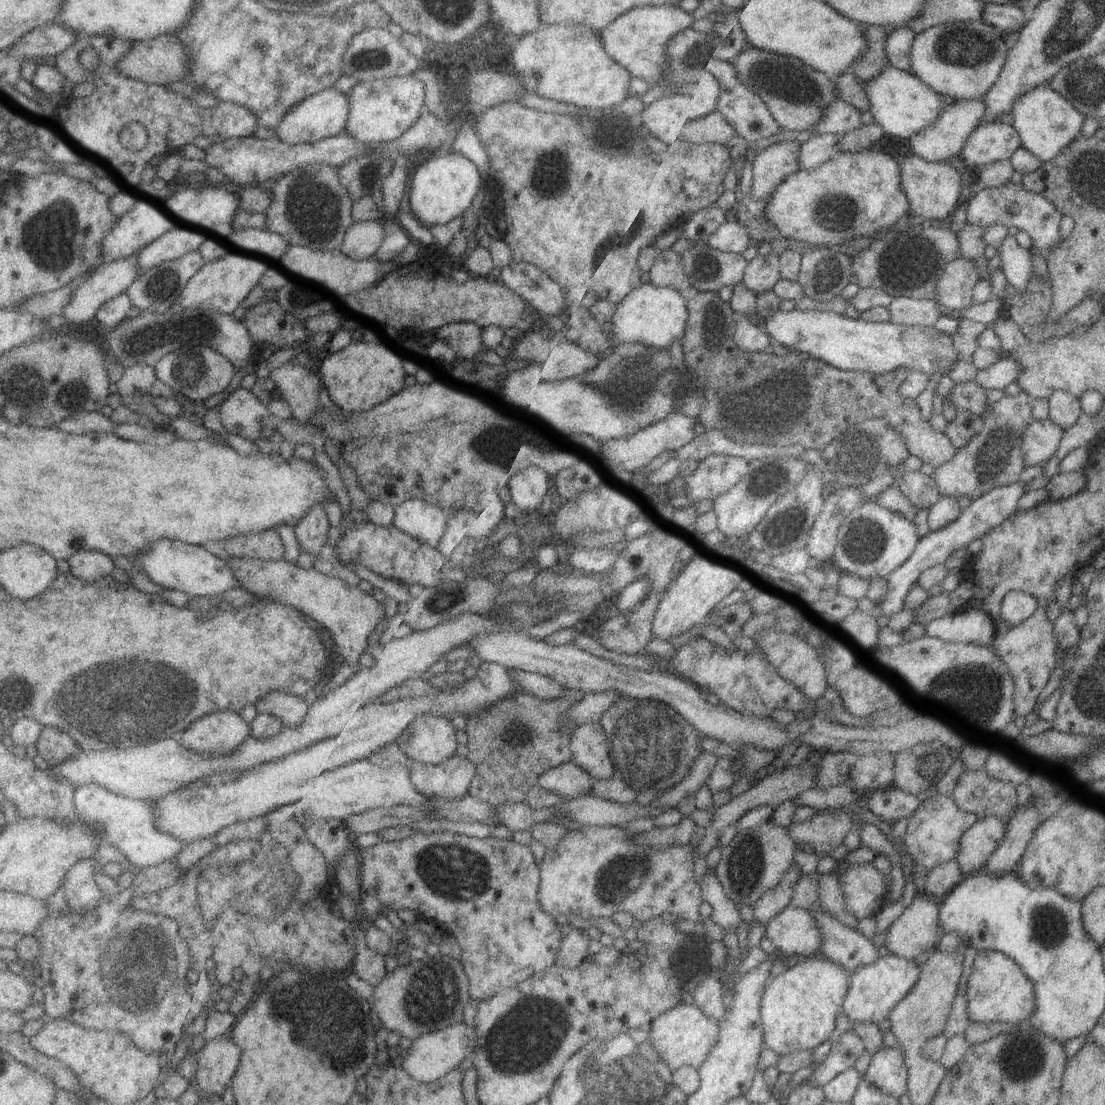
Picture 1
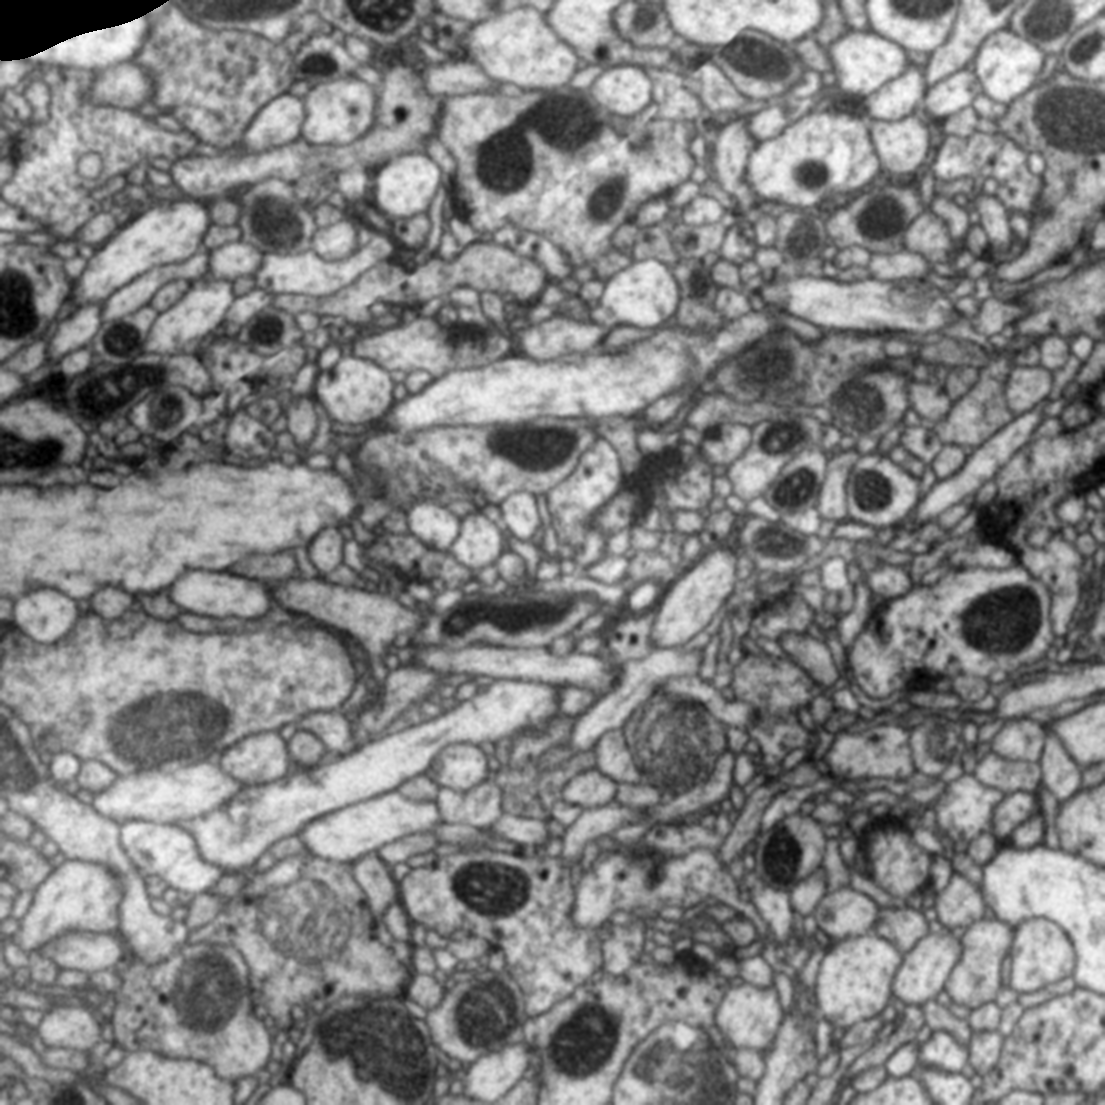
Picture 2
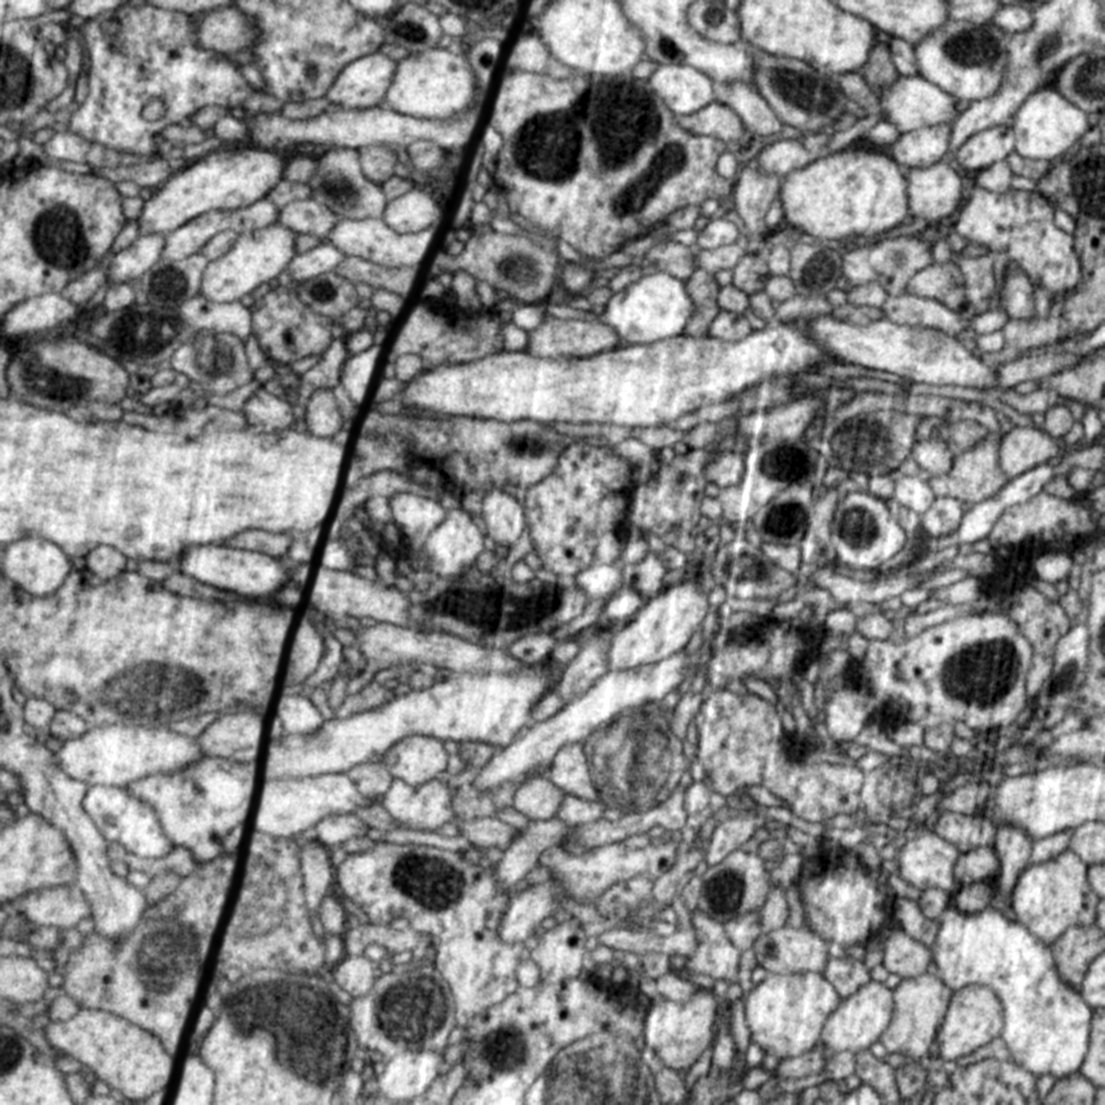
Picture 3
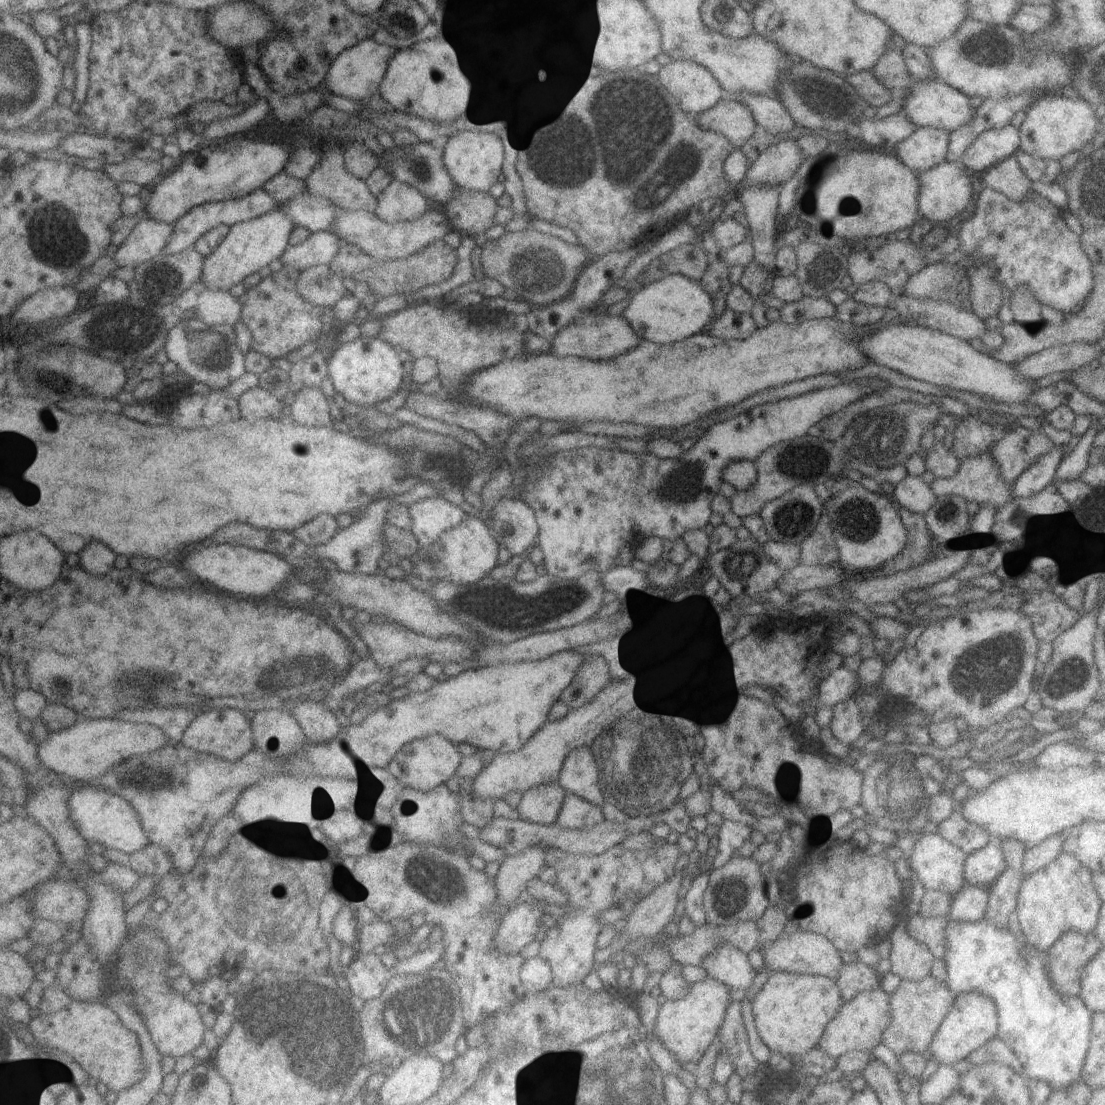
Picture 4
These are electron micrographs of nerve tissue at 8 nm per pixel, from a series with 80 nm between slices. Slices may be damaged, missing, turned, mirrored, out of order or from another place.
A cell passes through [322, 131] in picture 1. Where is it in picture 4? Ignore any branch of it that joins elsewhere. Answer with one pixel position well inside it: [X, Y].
[358, 73]

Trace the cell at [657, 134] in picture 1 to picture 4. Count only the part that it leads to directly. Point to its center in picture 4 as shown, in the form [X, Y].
[695, 90]

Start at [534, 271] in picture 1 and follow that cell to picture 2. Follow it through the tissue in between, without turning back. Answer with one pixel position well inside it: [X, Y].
[526, 243]

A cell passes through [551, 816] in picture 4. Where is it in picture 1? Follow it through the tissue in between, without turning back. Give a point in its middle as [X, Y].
[570, 781]

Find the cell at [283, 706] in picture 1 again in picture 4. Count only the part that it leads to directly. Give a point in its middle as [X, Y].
[322, 725]

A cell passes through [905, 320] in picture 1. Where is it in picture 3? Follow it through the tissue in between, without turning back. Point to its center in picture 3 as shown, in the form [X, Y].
[917, 311]

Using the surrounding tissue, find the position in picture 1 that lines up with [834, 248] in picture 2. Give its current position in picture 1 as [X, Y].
[856, 285]

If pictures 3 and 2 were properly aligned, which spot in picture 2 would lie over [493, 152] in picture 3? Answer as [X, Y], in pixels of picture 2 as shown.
[454, 174]

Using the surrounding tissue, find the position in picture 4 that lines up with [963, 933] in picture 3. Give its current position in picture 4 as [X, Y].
[964, 933]

